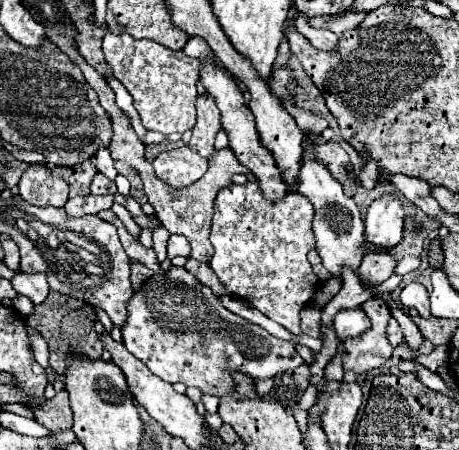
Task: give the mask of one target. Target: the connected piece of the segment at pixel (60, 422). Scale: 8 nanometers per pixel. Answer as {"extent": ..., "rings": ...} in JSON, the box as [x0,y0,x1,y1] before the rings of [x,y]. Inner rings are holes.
{"extent":[33,389,73,433],"rings":[[[65,389],[59,391],[51,401],[43,401],[43,405],[33,413],[35,413],[35,421],[45,425],[53,433],[67,431],[73,427],[73,413]]]}

